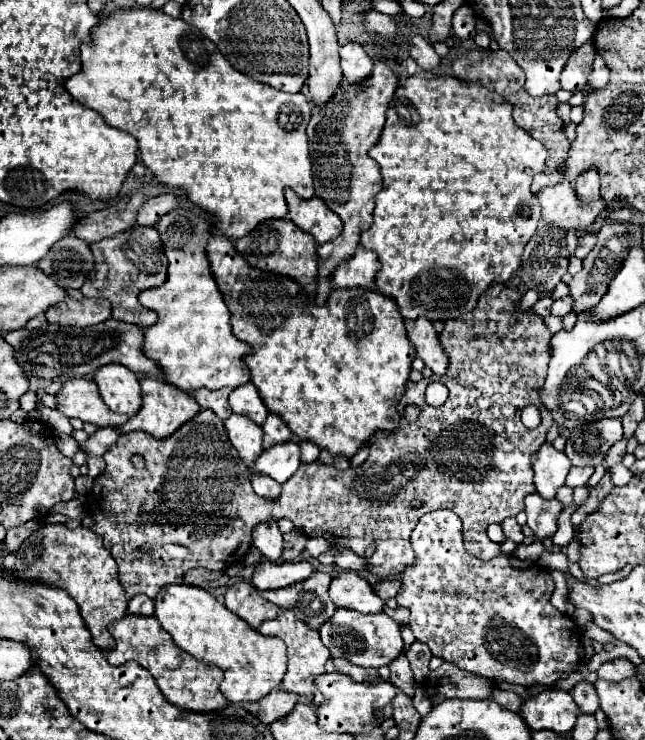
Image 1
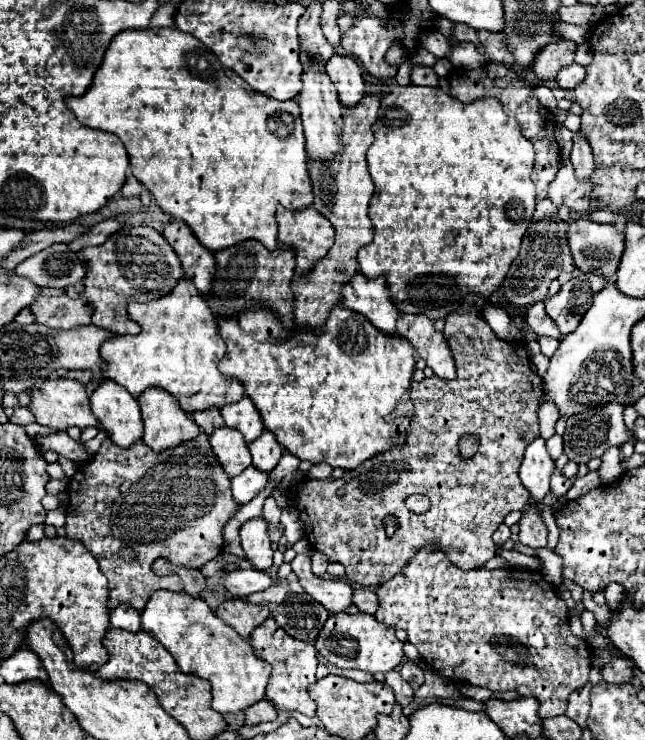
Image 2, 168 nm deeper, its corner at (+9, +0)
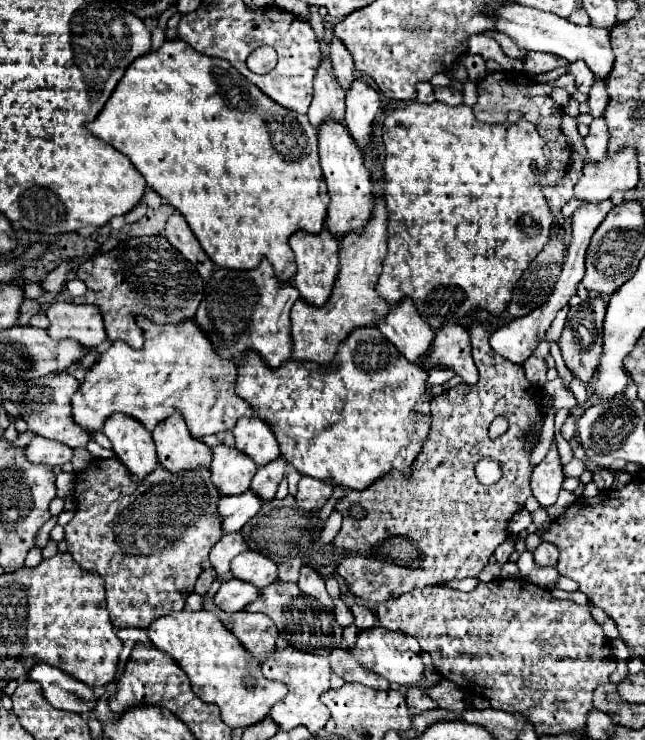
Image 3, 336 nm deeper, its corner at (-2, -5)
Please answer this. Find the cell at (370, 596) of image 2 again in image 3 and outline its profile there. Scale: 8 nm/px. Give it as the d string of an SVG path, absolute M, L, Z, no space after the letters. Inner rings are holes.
M355 604L355 606L351 608L351 612L353 612L353 616L355 616L355 626L357 626L359 632L369 630L369 628L373 628L373 626L377 624L373 612L367 610L365 606L357 606L357 604Z

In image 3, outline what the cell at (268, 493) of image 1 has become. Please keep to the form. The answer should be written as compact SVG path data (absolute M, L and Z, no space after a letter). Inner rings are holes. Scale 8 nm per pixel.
M247 550L231 560L231 574L237 580L265 588L277 580L277 564L259 552Z

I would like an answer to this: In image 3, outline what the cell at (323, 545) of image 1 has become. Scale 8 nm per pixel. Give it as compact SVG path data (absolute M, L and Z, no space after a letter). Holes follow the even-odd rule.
M303 566L303 568L301 568L297 586L299 586L299 590L301 590L303 594L317 598L319 602L323 602L323 606L327 606L329 610L333 610L333 600L331 600L331 596L329 596L327 590L325 590L325 582L321 580L321 576L319 576L311 566Z

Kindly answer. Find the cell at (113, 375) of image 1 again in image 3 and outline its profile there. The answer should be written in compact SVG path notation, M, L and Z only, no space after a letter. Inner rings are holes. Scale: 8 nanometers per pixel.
M111 416L103 426L103 434L111 440L113 452L127 468L131 480L143 480L157 468L151 434L131 416Z

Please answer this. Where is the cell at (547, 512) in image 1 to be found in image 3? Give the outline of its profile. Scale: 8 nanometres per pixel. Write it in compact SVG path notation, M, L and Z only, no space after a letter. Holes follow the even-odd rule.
M541 542L539 548L535 550L535 564L537 566L557 566L557 548L553 544L547 544L547 542Z

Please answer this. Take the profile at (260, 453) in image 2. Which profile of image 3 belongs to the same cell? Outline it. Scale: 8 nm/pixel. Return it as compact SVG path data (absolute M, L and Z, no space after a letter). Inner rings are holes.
M283 458L275 460L275 464L267 464L267 468L259 468L255 478L251 480L251 492L255 492L255 496L259 496L265 502L273 500L283 474L285 474Z

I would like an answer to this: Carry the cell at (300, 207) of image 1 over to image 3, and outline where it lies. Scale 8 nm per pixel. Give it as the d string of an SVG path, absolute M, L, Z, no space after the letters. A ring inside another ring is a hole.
M327 230L319 234L295 232L289 238L289 244L295 252L295 262L297 262L297 274L293 282L295 282L295 288L299 290L299 298L305 300L307 304L321 308L329 300L331 288L339 272L339 240L335 240L335 236L331 236Z

